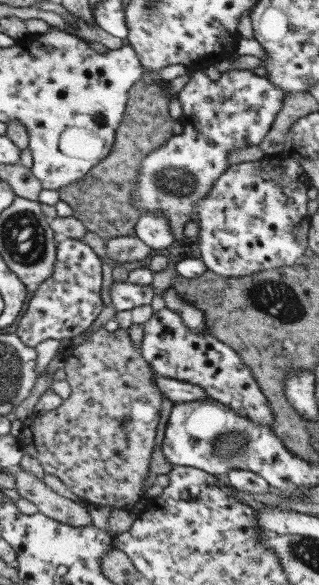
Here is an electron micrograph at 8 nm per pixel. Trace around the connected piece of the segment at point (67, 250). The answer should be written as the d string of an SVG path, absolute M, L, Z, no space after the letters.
M66 238L56 247L54 273L37 288L26 313L16 325L16 335L28 346L45 339L71 339L88 330L105 307L102 303L102 263L94 250L80 239Z

